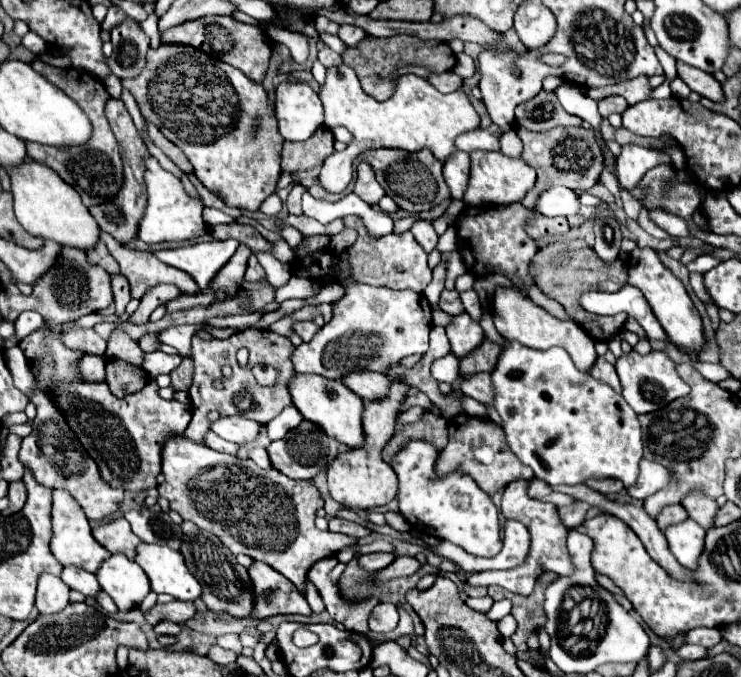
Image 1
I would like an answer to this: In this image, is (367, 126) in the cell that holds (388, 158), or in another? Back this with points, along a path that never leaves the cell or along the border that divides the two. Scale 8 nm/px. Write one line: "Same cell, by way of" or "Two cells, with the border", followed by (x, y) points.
Two cells, with the border (344, 190), (351, 182), (353, 162), (364, 151), (370, 149), (396, 148), (414, 152), (428, 148), (434, 154), (434, 157), (443, 162)

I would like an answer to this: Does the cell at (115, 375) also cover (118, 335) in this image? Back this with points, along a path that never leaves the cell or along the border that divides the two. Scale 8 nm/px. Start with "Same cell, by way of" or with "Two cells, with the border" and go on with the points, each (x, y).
Two cells, with the border (107, 358), (118, 358), (127, 361), (129, 364), (131, 364), (131, 366), (141, 368)

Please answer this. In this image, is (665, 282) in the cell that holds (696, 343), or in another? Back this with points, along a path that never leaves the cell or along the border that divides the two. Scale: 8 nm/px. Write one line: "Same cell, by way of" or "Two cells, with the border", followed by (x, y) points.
Same cell, by way of (675, 291)

